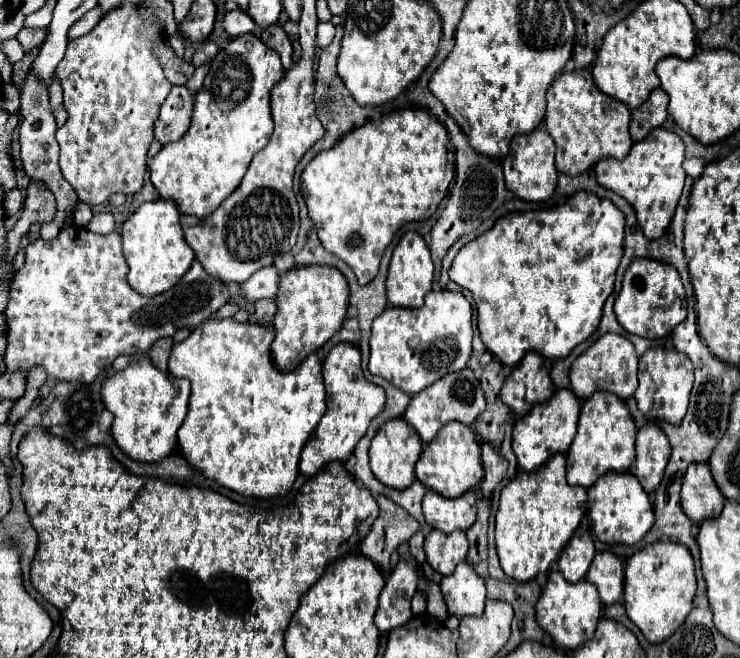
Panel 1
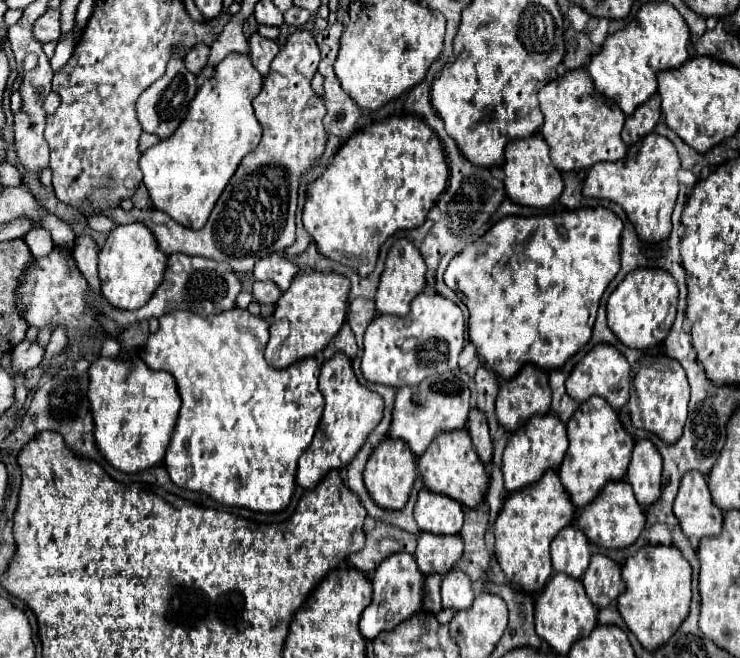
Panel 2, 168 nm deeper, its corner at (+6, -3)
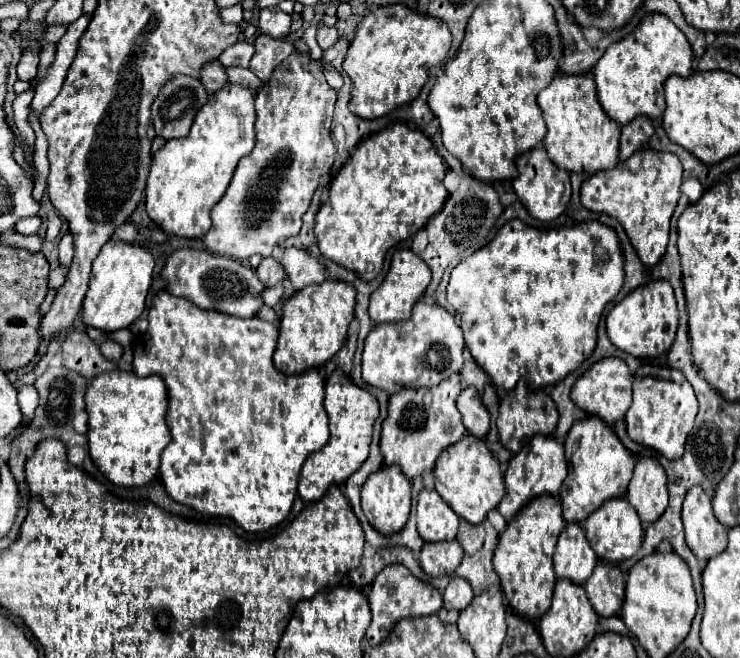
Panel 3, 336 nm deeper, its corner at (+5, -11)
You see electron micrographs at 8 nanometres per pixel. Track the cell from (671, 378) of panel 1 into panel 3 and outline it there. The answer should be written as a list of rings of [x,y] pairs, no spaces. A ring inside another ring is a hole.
[[[658,367],[656,375],[634,379],[634,401],[626,413],[627,435],[640,445],[656,449],[666,459],[678,459],[684,453],[696,411],[698,401],[688,379],[676,369]]]

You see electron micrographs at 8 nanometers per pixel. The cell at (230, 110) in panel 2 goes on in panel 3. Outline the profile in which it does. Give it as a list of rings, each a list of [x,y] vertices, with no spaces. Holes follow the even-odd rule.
[[[236,83],[212,93],[186,139],[172,139],[152,157],[146,211],[168,235],[196,239],[210,229],[210,211],[226,193],[238,161],[256,145],[254,91]]]

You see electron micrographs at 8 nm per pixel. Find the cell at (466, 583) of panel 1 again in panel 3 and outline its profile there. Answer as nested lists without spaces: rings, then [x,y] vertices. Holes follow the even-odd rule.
[[[452,577],[450,585],[444,591],[444,609],[456,609],[462,611],[470,605],[470,601],[474,599],[472,595],[472,587],[466,579],[460,577]]]

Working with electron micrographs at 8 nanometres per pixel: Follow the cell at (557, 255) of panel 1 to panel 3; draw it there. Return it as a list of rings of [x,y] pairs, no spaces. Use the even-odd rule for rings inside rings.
[[[508,221],[494,241],[460,261],[450,275],[448,301],[462,321],[464,341],[474,361],[490,375],[492,383],[514,389],[526,377],[532,387],[554,385],[572,373],[596,347],[596,329],[606,303],[620,291],[624,261],[614,229],[600,221],[586,221],[574,227],[540,231],[522,221]]]

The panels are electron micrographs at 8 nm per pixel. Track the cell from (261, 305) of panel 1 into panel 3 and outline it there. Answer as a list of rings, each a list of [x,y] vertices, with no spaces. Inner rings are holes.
[[[268,257],[268,259],[262,259],[260,267],[256,269],[256,275],[258,279],[264,283],[266,289],[278,285],[280,281],[284,281],[284,271],[280,271],[280,265],[276,263],[274,257]]]

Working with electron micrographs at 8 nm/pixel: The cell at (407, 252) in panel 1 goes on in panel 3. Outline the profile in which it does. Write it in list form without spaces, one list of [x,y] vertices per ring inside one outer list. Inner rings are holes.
[[[398,249],[392,255],[392,265],[390,265],[390,271],[388,271],[386,279],[376,289],[376,295],[372,295],[372,303],[370,303],[372,321],[374,323],[386,323],[386,321],[394,323],[394,321],[410,319],[412,305],[424,295],[428,283],[430,283],[428,265],[416,253],[412,253],[410,249]]]

